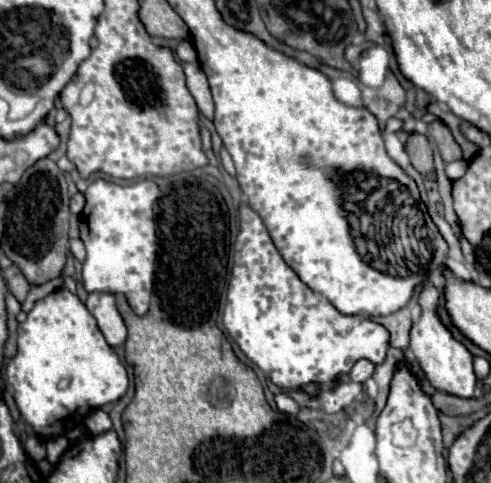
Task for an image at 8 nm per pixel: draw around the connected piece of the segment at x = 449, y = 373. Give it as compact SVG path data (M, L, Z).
M427 282L419 294L419 306L421 306L421 316L419 320L411 326L411 350L413 356L419 360L427 380L441 392L447 394L455 394L455 396L463 396L463 398L471 398L473 390L475 390L475 372L473 372L473 356L471 352L465 348L465 344L461 344L459 340L455 340L455 336L451 334L451 330L441 322L439 314L437 314L437 294L441 294L441 290L433 284Z

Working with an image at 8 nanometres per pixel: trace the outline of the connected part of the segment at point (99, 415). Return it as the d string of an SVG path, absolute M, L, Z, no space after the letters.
M99 408L99 410L93 410L93 412L85 418L85 426L89 428L91 434L103 434L103 432L111 430L111 418L107 416L107 412L103 412L103 410Z

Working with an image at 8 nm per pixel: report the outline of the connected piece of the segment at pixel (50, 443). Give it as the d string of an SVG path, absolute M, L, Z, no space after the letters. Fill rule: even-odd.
M55 436L47 440L47 460L51 464L57 464L57 460L61 458L61 454L65 452L65 448L69 446L69 438L67 436Z

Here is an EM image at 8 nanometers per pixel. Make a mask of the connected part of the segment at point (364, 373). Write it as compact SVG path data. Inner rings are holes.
M359 360L359 362L353 366L353 370L349 372L349 378L351 378L353 382L365 382L367 378L373 376L373 372L375 372L375 364L373 364L373 362L369 362L369 360Z

